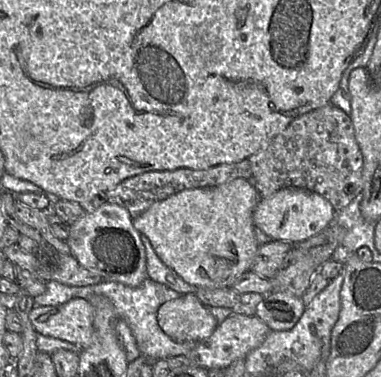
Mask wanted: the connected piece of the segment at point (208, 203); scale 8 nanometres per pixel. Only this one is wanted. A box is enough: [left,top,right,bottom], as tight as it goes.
[133,178,260,289]

